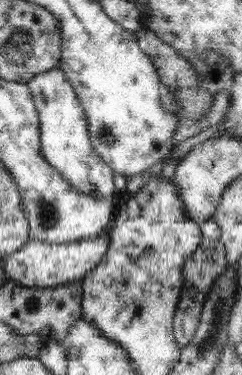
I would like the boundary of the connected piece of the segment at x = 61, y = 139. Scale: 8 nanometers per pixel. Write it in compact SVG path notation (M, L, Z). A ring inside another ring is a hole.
M60 68L36 73L28 84L39 122L38 146L44 160L57 170L74 190L93 197L108 198L116 192L112 184L112 170L94 152L88 141L87 126L80 103L65 80Z

